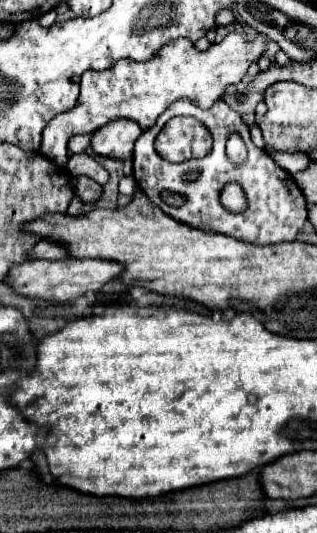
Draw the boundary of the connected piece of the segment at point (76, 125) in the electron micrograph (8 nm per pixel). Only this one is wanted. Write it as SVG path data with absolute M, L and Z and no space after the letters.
M229 33L221 43L213 43L207 51L197 51L195 45L189 39L179 39L179 41L171 41L167 45L163 45L163 49L159 49L159 53L155 53L155 57L151 57L151 61L143 61L143 63L135 63L135 61L117 61L111 69L105 71L87 71L81 77L81 95L79 101L75 105L75 109L65 111L61 115L57 115L43 131L43 141L41 141L41 153L45 157L51 157L57 165L67 165L67 141L81 133L95 133L99 127L107 125L109 121L115 119L131 119L135 121L141 129L149 129L151 125L155 125L157 117L175 101L179 99L187 99L197 107L209 109L215 101L219 101L223 97L223 91L227 85L231 83L239 83L245 73L247 67L259 59L263 55L263 51L267 49L267 35L257 35L257 39L253 41L243 41L243 35L239 33Z

